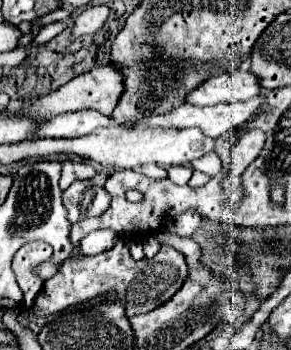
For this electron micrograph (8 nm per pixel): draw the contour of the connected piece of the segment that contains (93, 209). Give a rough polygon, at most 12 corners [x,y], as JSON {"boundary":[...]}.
{"boundary":[[94,180],[74,182],[62,192],[70,224],[100,216],[110,194]]}

